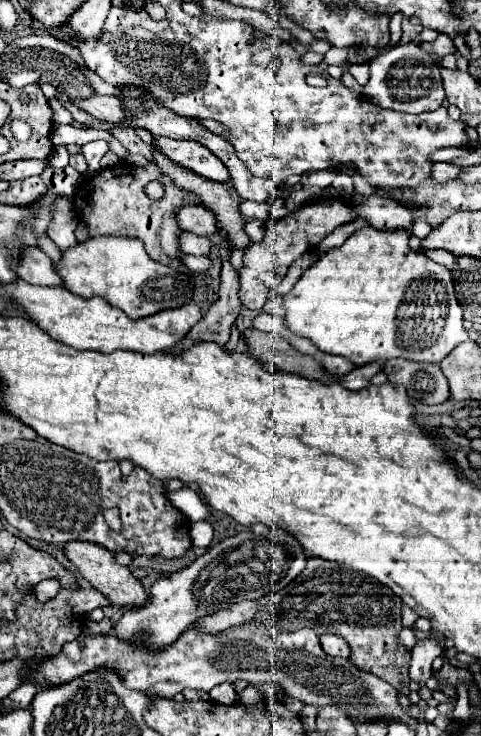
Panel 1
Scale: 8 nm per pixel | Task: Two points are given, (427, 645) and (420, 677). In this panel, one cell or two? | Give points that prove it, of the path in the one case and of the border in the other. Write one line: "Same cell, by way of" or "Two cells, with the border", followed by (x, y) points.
Same cell, by way of (414, 670)

